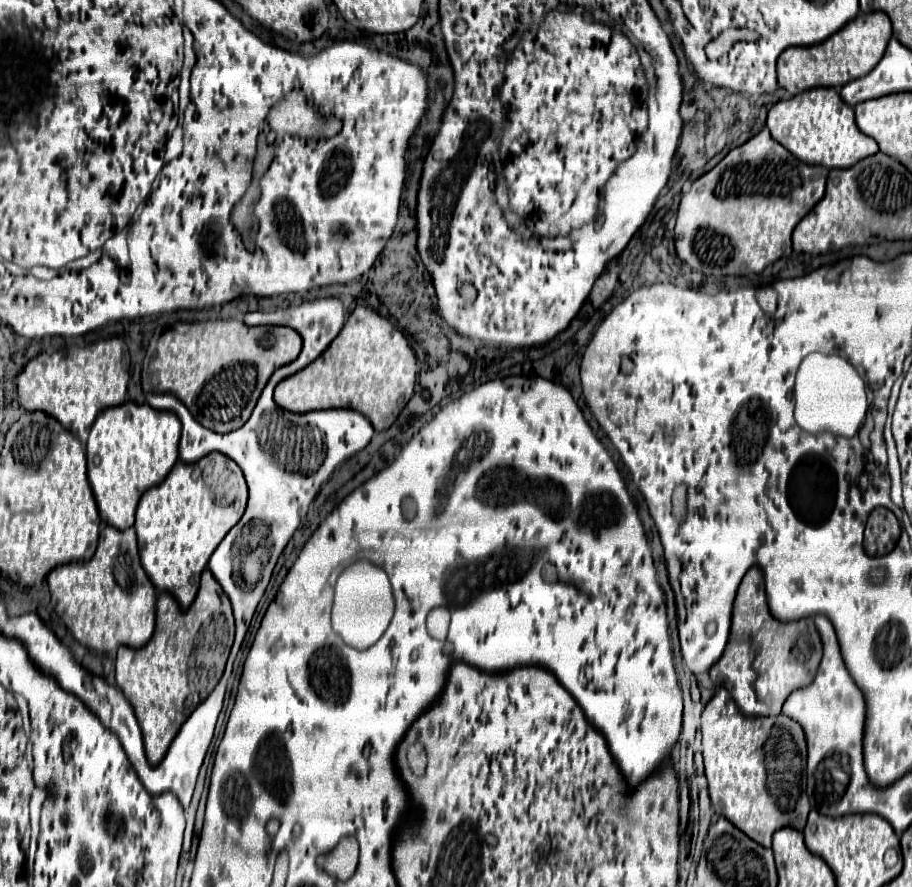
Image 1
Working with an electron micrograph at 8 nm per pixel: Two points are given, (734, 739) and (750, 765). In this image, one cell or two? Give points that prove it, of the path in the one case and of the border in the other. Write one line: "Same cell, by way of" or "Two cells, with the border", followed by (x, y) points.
Same cell, by way of (737, 764)

